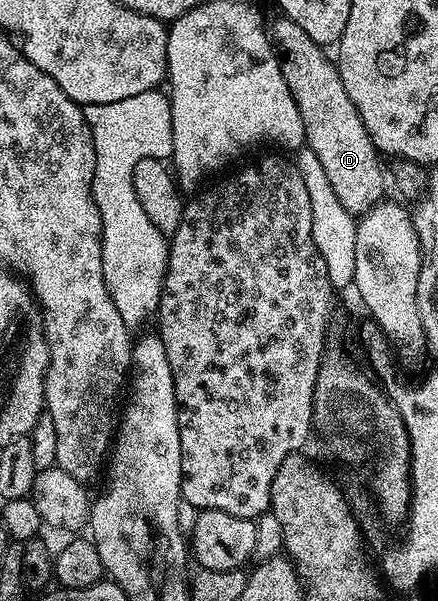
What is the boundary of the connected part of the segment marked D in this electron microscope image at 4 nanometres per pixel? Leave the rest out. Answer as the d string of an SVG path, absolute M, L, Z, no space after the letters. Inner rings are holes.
M283 16L277 18L273 26L271 23L270 34L280 53L282 76L302 116L306 146L318 156L342 207L353 216L361 216L378 205L386 194L386 170L380 167L381 155L366 132L366 124L362 124L362 116L358 116L358 108L354 108L342 84L337 63L324 55L327 54L325 47L310 40L310 36L306 36L294 20Z

